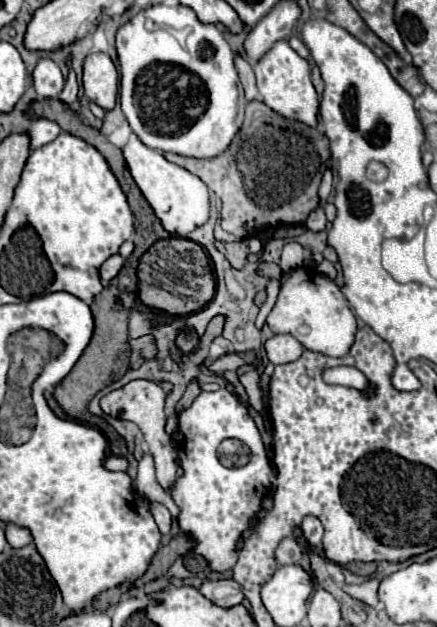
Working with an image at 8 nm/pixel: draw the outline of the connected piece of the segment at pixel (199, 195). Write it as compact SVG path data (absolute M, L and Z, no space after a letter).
M136 134L130 136L128 144L122 148L128 170L138 184L140 192L152 206L154 214L160 218L162 226L178 238L186 238L188 232L196 230L208 220L208 188L206 184L194 176L192 172L168 162L162 152L144 146Z

